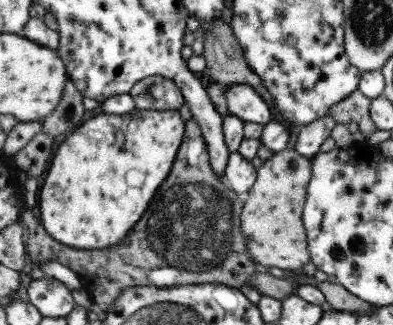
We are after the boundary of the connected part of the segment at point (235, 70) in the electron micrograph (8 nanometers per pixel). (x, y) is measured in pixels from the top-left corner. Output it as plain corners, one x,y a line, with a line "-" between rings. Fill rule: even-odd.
218,19
218,21
214,23
214,27
208,29
208,31
203,34
206,34
206,37
203,37
203,53
207,59
207,69
205,73
214,82
227,87
231,84
248,84
259,90
259,92
263,94
263,98
268,102
268,105
271,106
272,113
274,114
273,119
290,127
291,138
288,148
295,149
296,143
298,143
298,135
300,135
301,131
300,125
296,124
296,122
292,122
292,120
288,120
288,118
284,118
282,112
276,108
276,102
274,102
275,97
270,94
268,86
264,84
265,79
260,76
260,74
256,73
256,70
248,64
248,60
246,60
246,56
244,56
244,48
240,46
240,42
238,42
238,38
236,38
231,24
224,23
222,19

